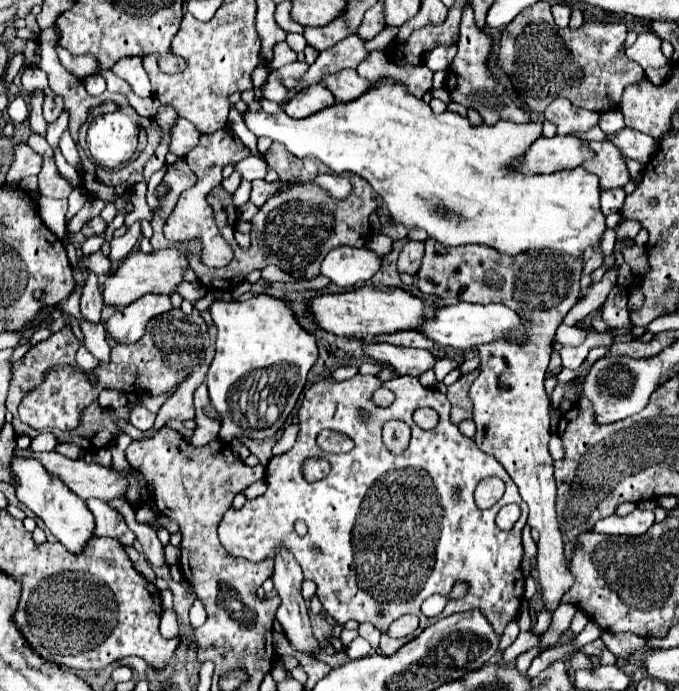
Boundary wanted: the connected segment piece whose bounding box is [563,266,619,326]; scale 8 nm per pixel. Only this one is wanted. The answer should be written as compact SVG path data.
M615 266L615 268L609 270L609 272L605 272L599 282L595 282L595 284L591 284L591 286L587 288L587 292L585 292L585 294L579 298L579 302L573 306L573 310L563 318L563 322L565 322L567 326L573 326L577 320L583 320L587 314L591 314L591 312L595 312L597 308L603 306L603 302L605 302L605 298L609 296L611 288L617 284L617 270L619 270L619 266Z

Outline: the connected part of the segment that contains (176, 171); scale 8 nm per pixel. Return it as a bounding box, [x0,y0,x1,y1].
[151,142,383,292]

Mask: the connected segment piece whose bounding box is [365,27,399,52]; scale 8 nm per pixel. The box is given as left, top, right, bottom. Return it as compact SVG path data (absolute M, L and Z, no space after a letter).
M386 27L372 40L369 40L365 44L365 48L371 52L373 50L383 51L388 47L390 43L396 40L399 33L397 27Z

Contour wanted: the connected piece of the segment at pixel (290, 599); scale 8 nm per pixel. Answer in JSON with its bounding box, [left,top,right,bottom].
[273,552,321,656]

